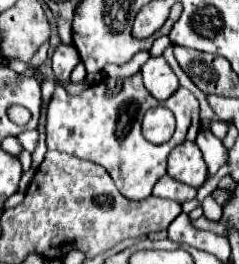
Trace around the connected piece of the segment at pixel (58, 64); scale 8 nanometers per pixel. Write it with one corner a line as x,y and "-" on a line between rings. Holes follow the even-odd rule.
60,44
53,52
52,69
57,84
53,90
49,108
47,108
47,124
45,124
47,148
101,164
111,174
111,178
121,194
125,194
129,200
145,200
151,196
155,182
163,174
167,174
167,156
175,146
179,146
181,142
187,140
187,132
191,126
193,126
191,138
197,136
197,132
199,132
199,102
185,88
177,88
177,92
173,92
171,98
159,102
153,96
149,96
139,74
125,80
121,90
115,96
107,96
109,82
111,82
109,78
105,78
99,84
87,86
77,96
71,96
65,90
65,84
71,82
70,74
79,62
78,52
71,45
-
159,104
169,108
175,114
177,130
169,142
151,144
141,134
141,118
147,108
159,106

